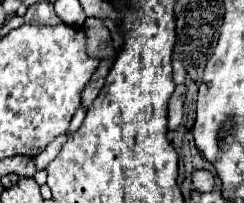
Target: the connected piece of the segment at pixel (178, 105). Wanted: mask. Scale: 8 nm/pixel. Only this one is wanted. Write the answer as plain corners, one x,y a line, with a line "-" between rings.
177,86
171,100
169,100
169,130
175,130
183,120
183,94
185,86

